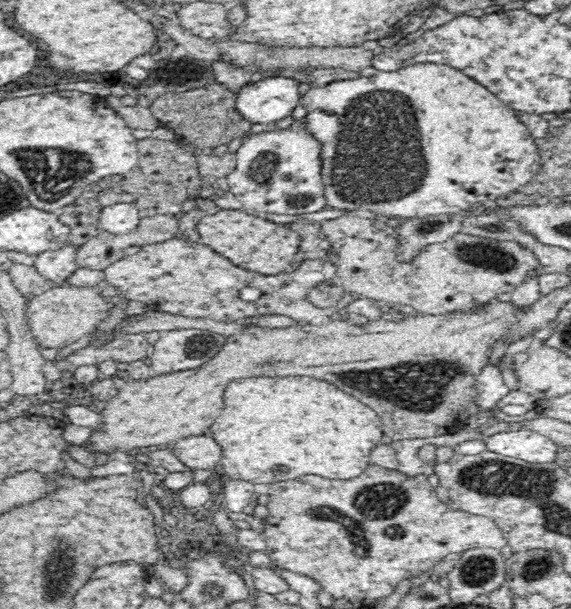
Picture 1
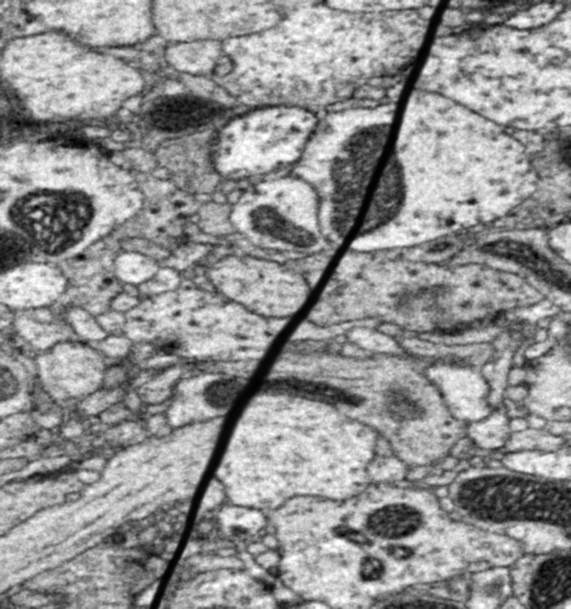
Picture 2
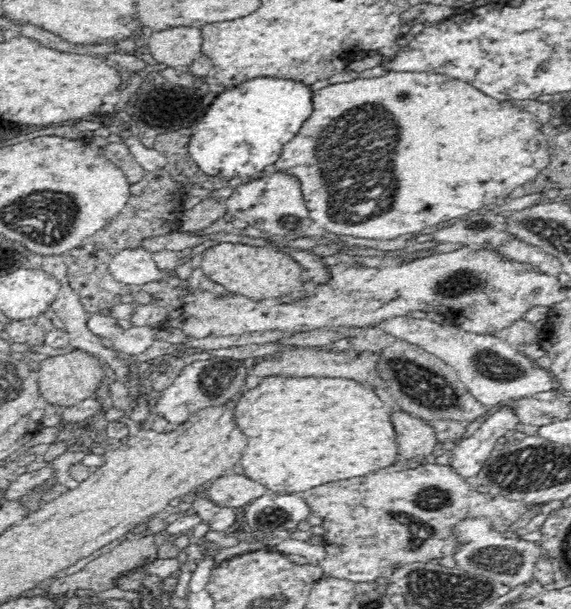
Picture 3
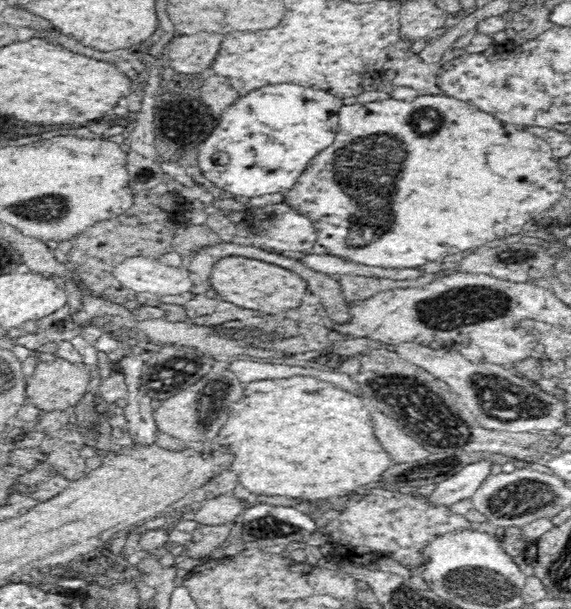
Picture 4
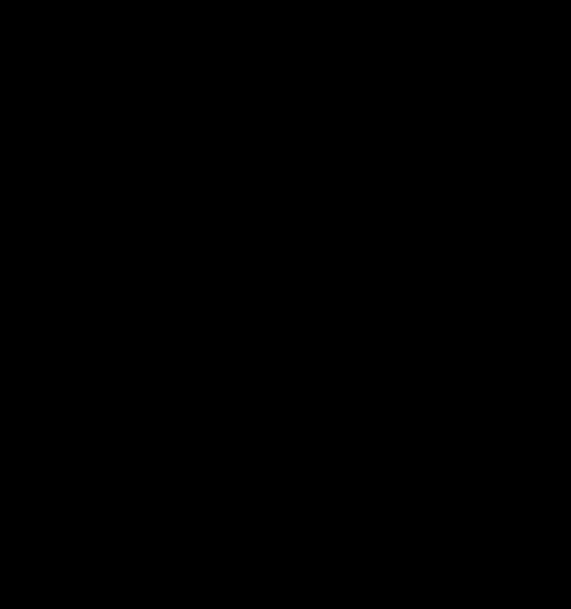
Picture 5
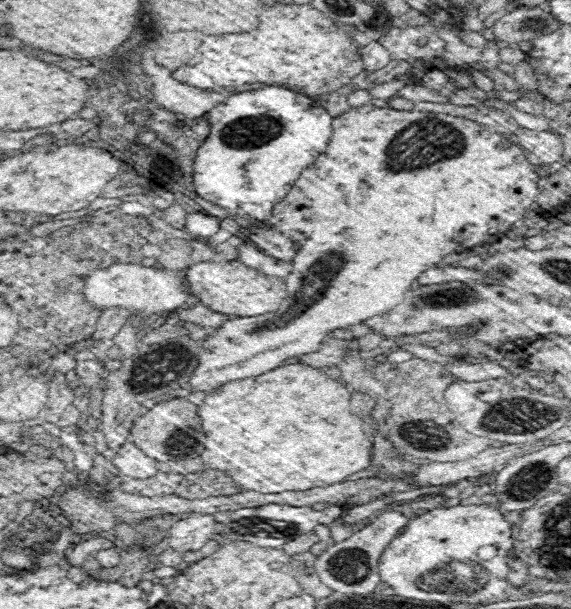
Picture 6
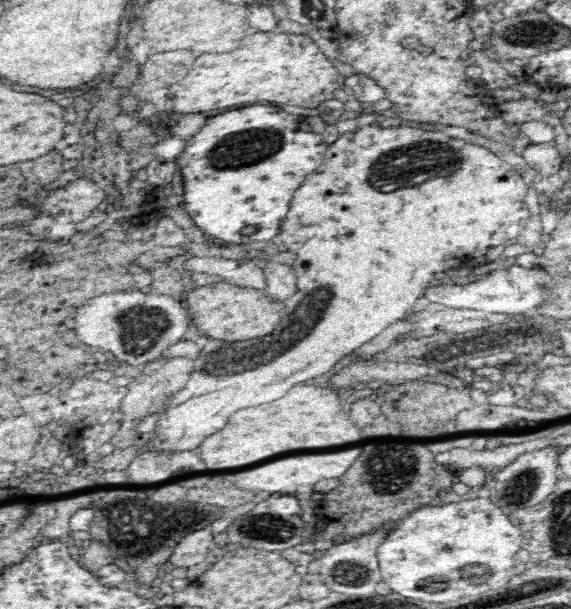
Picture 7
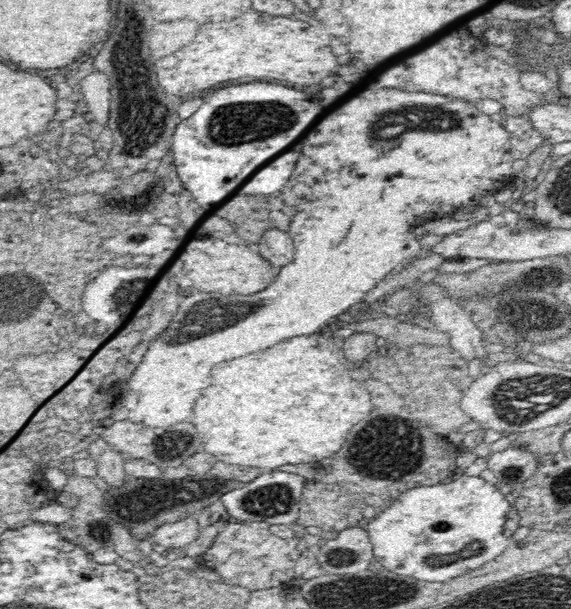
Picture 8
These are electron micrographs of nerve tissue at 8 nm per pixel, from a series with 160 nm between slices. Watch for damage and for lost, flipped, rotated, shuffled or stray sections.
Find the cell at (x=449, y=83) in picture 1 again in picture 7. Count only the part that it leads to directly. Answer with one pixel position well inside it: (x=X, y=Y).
(x=387, y=208)

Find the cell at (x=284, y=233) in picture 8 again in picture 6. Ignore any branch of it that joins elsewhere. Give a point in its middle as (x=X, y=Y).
(x=271, y=241)

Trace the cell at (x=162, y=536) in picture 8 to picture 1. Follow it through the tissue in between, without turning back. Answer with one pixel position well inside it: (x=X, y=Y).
(x=197, y=452)

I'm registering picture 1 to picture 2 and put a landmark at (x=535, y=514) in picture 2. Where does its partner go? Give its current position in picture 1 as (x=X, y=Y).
(x=524, y=496)

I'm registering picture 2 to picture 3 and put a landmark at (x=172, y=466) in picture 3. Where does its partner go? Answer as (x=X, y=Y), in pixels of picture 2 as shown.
(x=164, y=479)

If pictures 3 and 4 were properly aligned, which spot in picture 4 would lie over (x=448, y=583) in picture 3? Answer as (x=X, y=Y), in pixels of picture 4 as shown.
(x=434, y=608)

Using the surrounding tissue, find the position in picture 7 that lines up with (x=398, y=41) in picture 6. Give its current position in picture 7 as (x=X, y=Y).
(x=386, y=53)

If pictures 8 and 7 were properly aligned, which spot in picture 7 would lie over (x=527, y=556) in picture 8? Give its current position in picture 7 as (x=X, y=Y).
(x=529, y=585)

